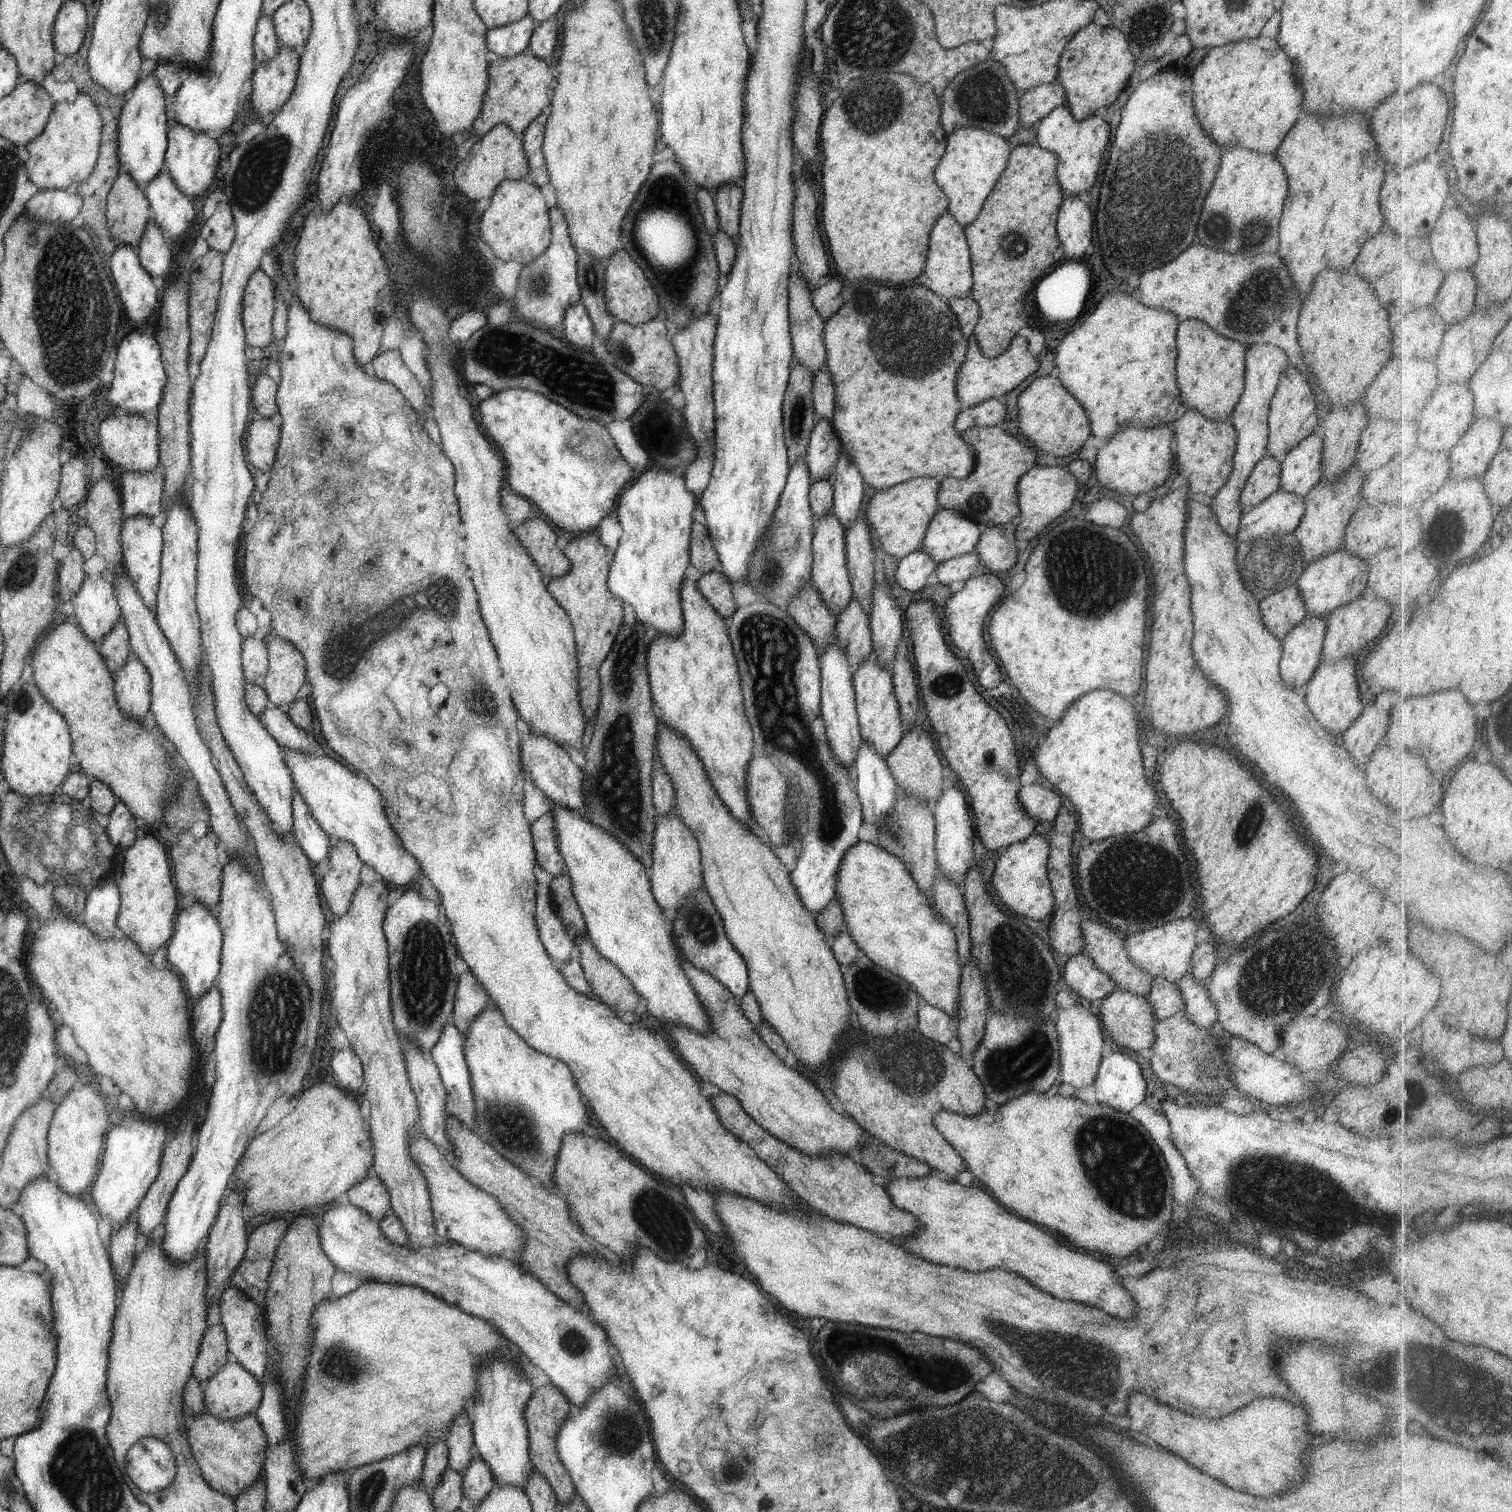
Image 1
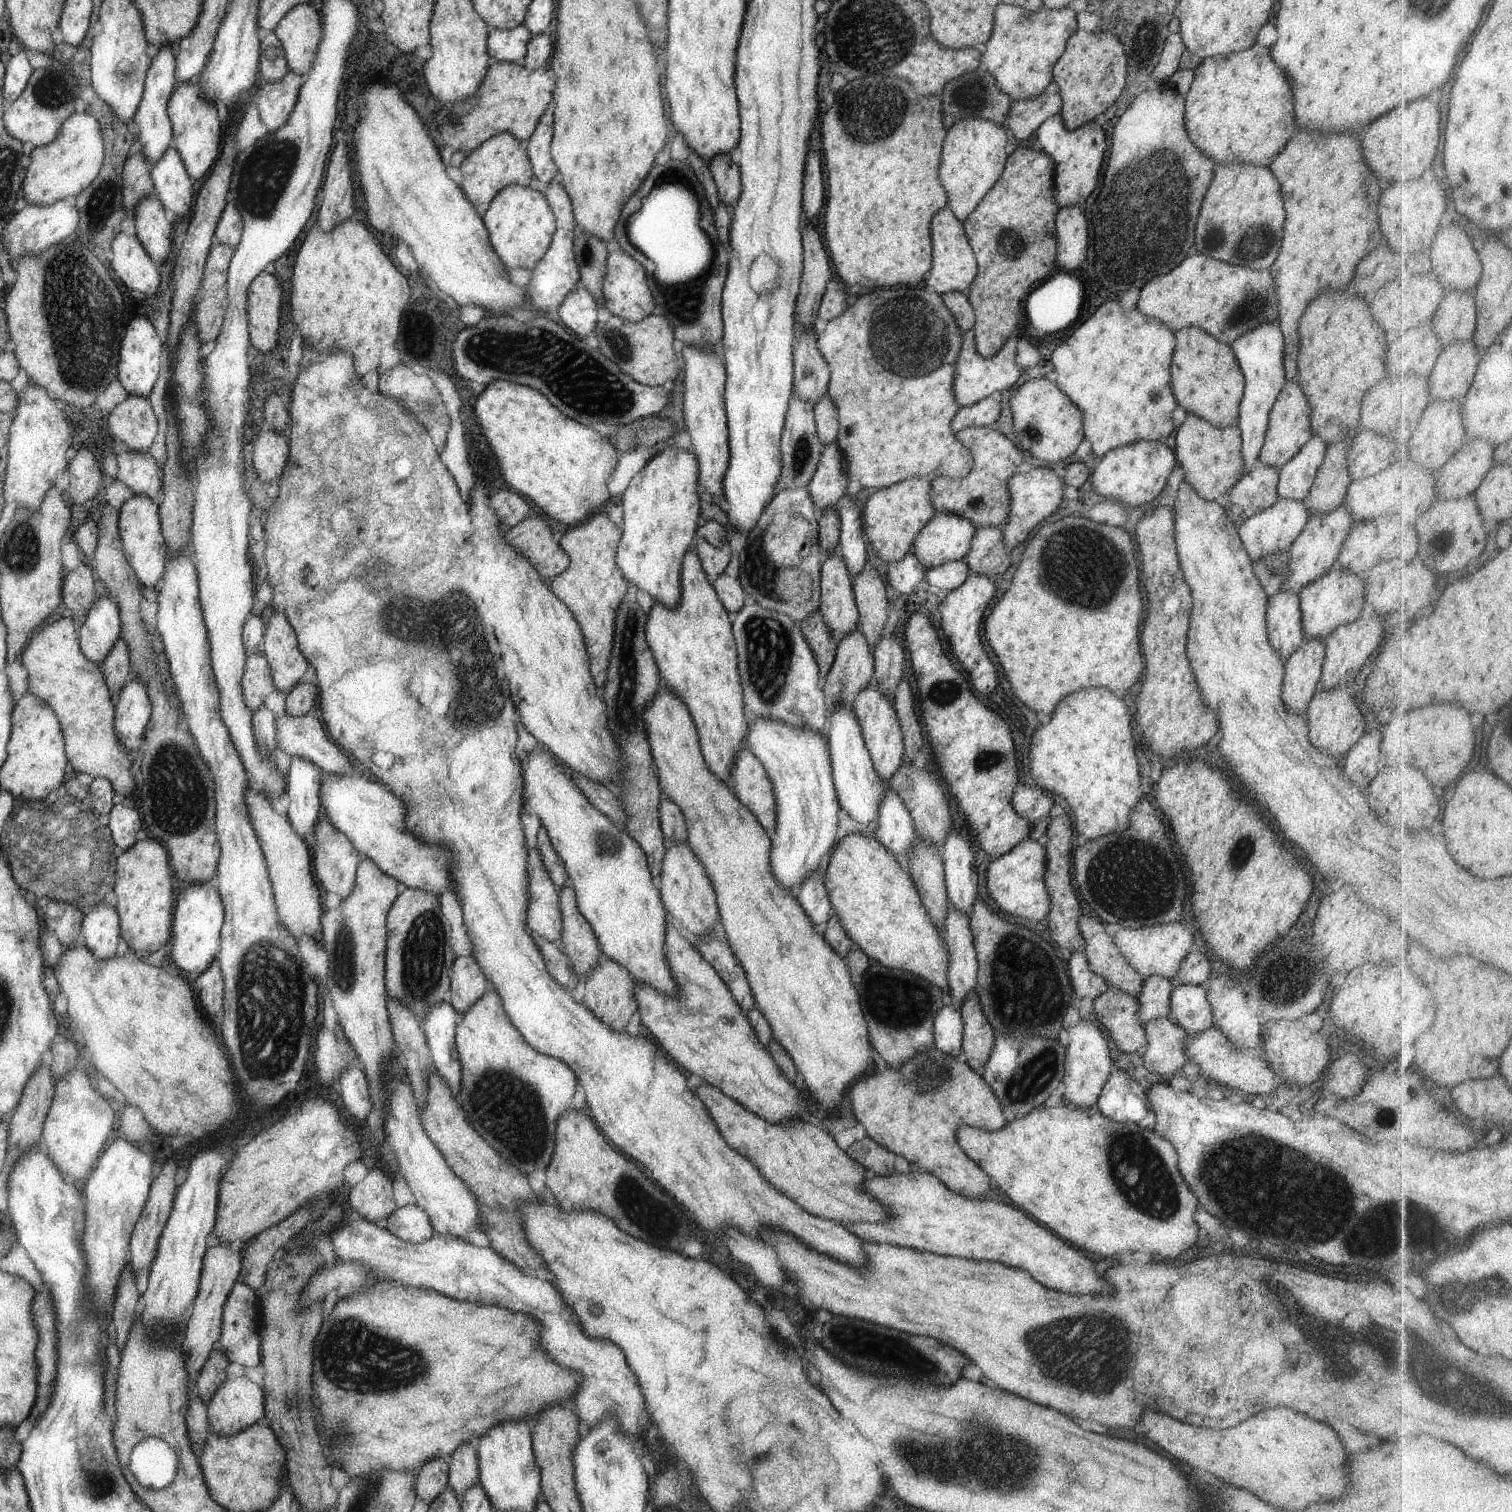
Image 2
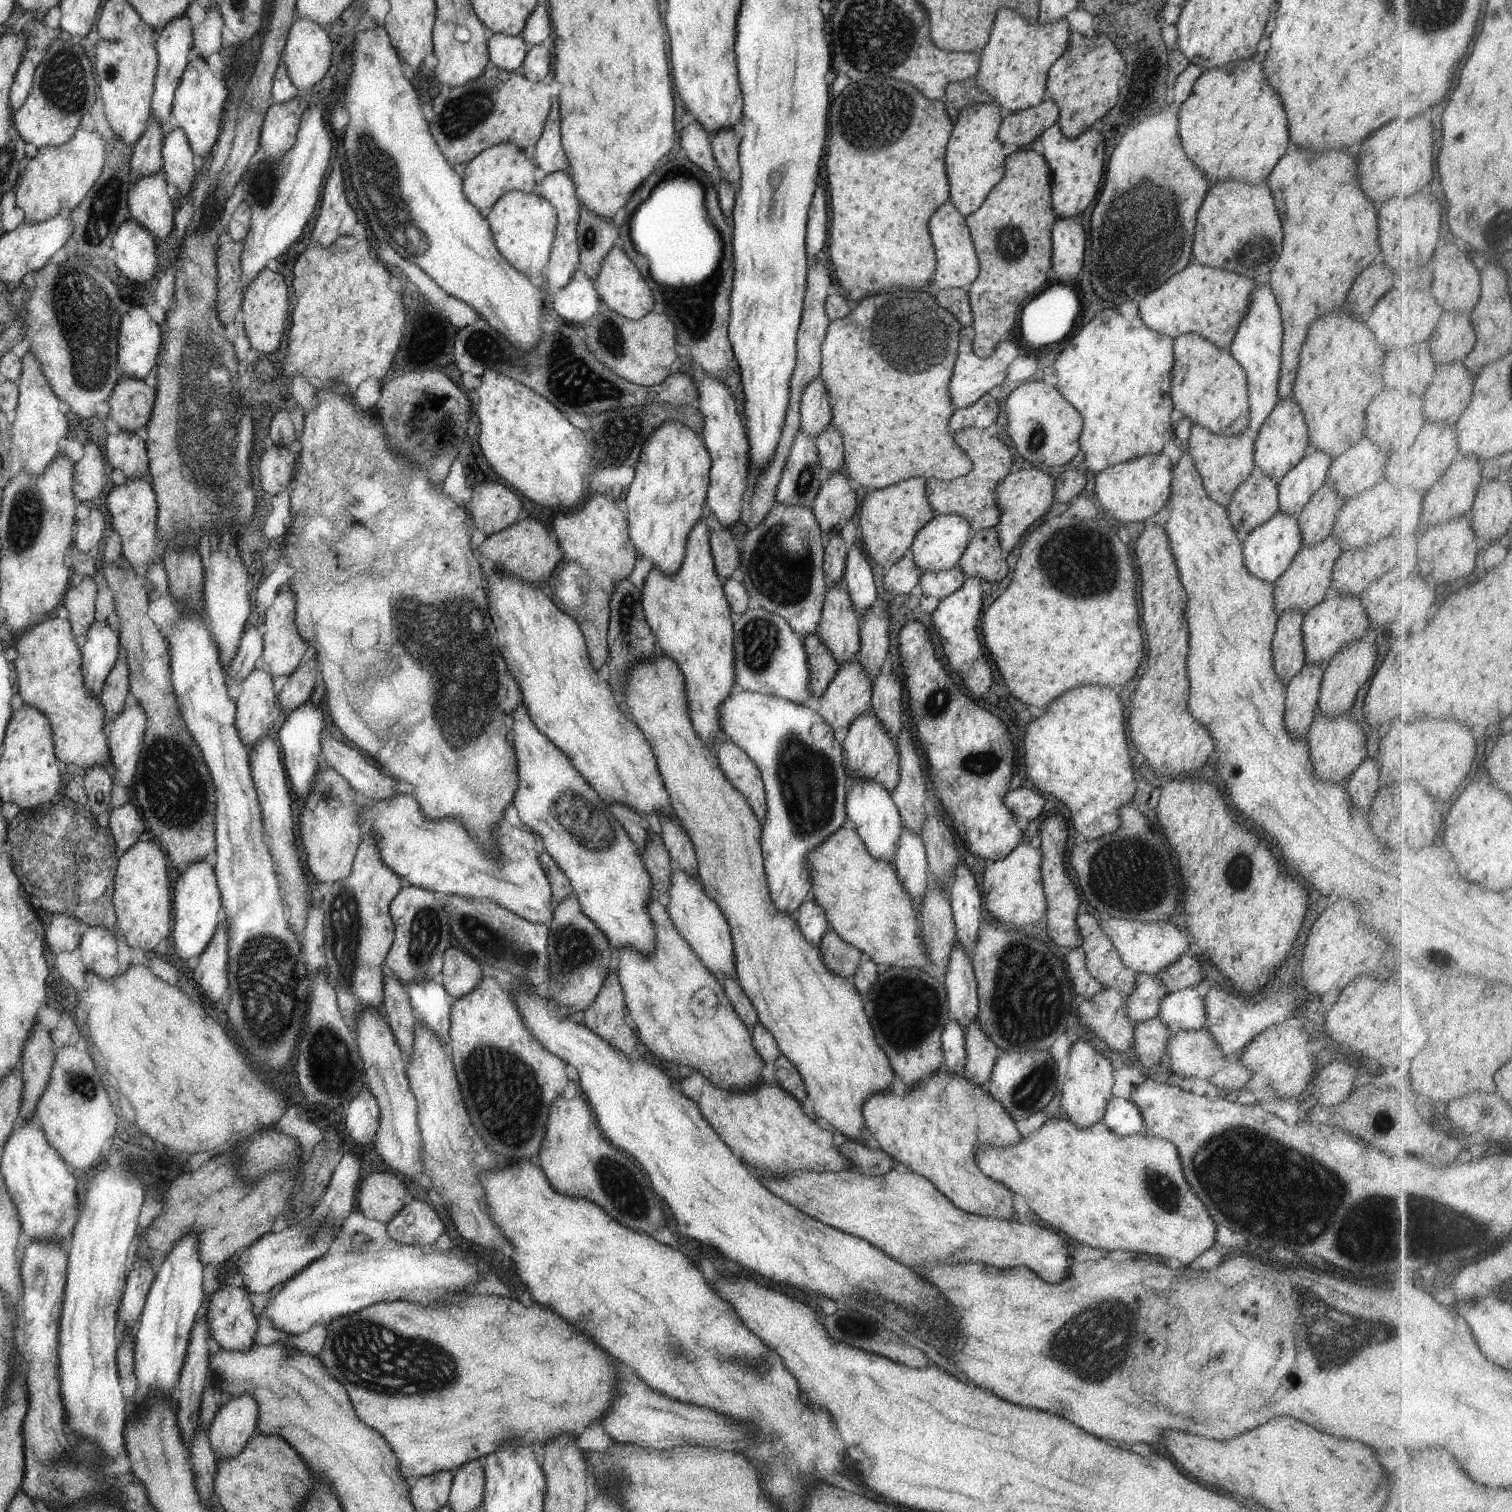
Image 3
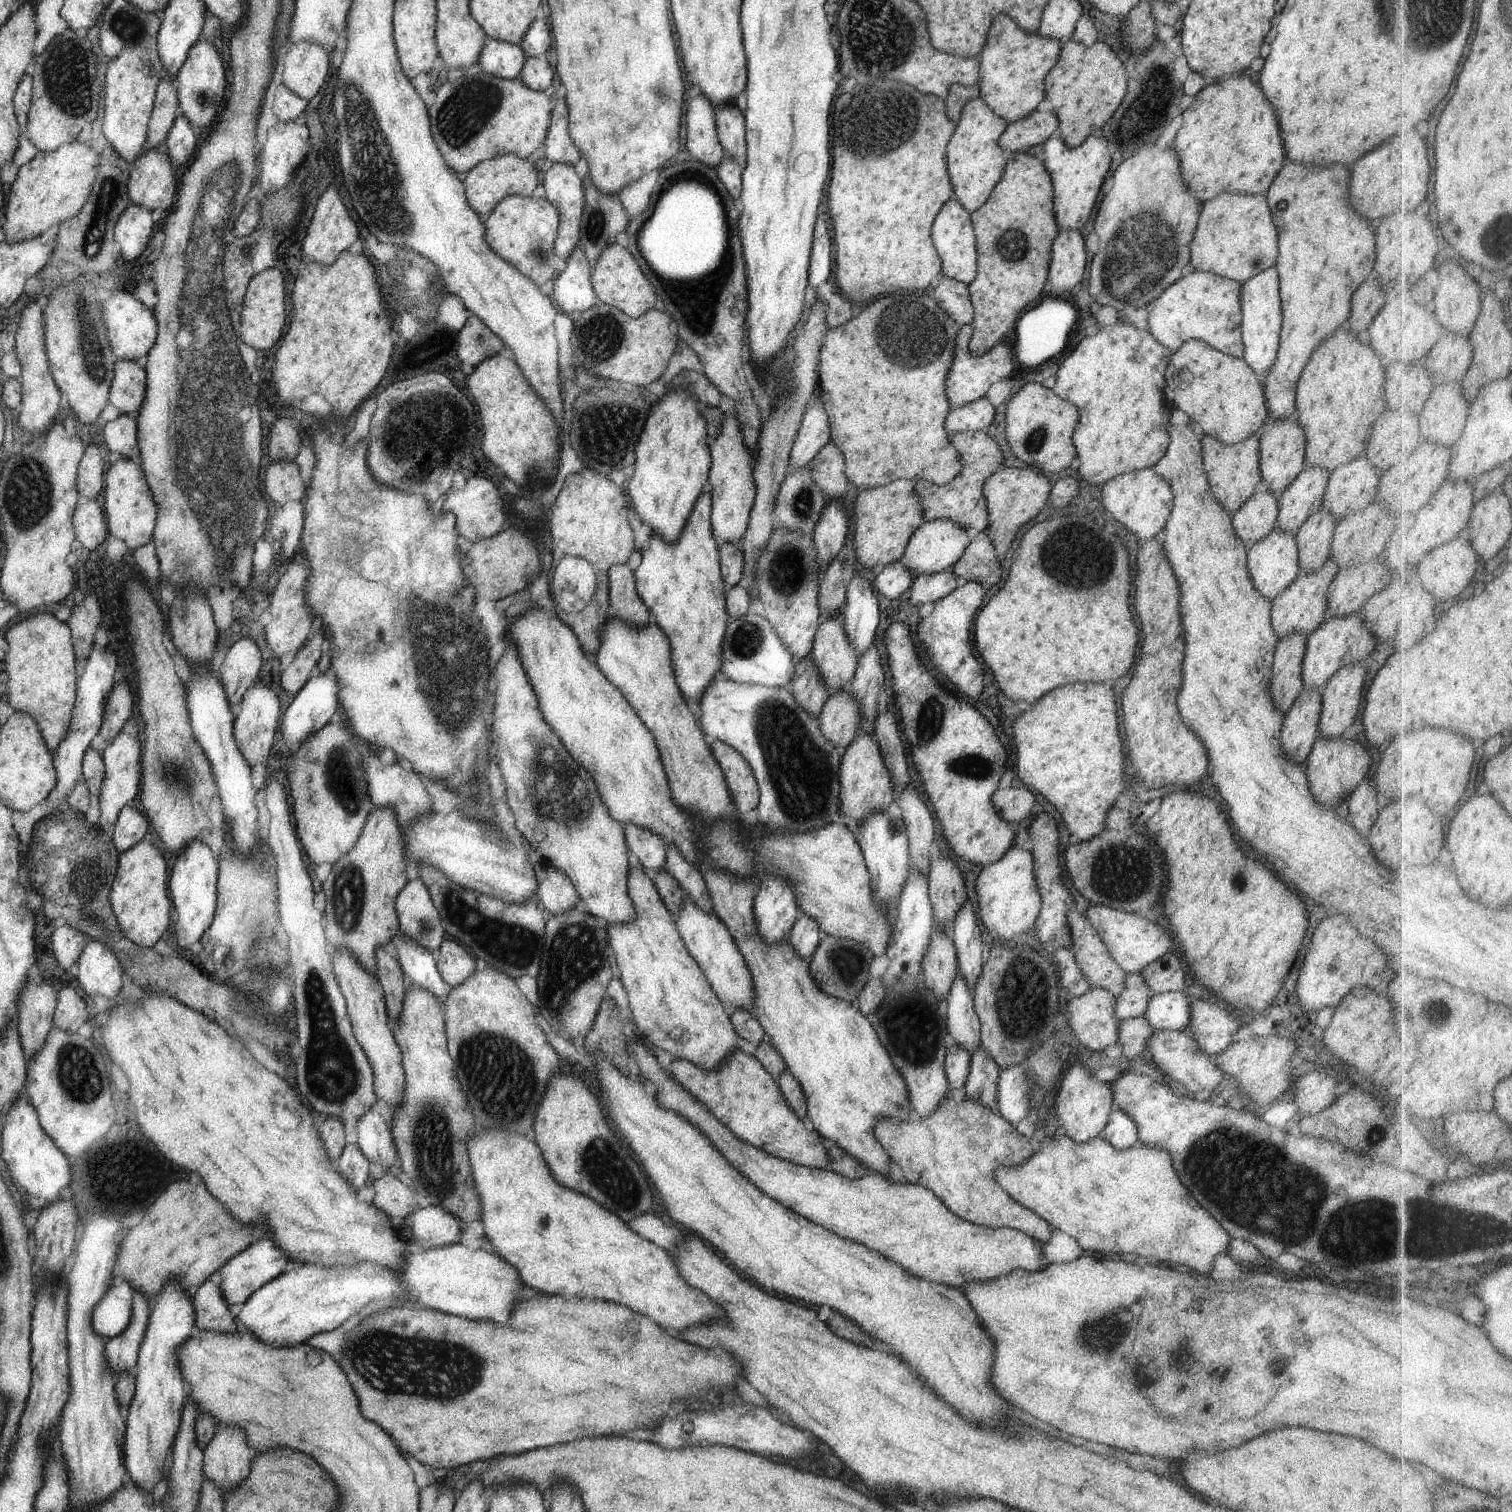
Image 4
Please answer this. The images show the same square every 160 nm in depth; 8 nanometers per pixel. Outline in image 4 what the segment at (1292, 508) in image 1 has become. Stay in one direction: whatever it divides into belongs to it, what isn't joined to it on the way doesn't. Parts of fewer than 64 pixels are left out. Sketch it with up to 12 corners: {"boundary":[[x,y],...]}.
{"boundary":[[1275,529],[1247,551],[1254,588],[1273,601],[1299,574],[1294,534]]}

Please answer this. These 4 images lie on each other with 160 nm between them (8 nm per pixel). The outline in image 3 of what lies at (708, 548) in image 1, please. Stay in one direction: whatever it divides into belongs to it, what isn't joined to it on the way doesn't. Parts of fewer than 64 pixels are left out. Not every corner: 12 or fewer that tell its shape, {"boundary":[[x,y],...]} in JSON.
{"boundary":[[712,530],[714,570],[728,580],[742,561],[730,530]]}

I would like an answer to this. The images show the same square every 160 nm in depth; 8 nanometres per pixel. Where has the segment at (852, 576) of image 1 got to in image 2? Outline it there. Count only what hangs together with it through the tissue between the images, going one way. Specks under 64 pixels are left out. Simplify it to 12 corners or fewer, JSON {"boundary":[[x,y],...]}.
{"boundary":[[868,560],[853,576],[857,628],[874,650],[886,628],[884,582]]}

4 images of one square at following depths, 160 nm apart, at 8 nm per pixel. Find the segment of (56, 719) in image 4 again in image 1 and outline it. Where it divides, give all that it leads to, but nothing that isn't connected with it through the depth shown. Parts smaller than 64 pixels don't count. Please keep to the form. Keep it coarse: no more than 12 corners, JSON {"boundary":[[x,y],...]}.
{"boundary":[[61,620],[33,681],[69,723],[87,803],[154,824],[177,757],[117,704],[97,644]]}

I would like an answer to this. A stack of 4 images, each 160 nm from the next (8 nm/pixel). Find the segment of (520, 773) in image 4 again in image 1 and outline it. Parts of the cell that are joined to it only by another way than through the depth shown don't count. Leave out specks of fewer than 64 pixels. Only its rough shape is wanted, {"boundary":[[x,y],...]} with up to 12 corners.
{"boundary":[[547,800],[586,935],[661,1022],[707,1033],[649,872]]}

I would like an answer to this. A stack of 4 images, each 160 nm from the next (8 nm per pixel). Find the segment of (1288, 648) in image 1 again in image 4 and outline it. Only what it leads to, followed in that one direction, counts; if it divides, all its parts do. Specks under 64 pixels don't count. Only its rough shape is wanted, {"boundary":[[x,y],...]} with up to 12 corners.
{"boundary":[[1302,690],[1285,714],[1280,742],[1304,764],[1320,736],[1321,693]]}

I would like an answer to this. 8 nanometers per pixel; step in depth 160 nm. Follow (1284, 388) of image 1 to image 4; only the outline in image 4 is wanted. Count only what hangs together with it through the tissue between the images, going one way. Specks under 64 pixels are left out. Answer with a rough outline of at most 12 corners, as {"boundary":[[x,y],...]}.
{"boundary":[[1267,420],[1260,470],[1270,492],[1284,493],[1305,469],[1303,428]]}

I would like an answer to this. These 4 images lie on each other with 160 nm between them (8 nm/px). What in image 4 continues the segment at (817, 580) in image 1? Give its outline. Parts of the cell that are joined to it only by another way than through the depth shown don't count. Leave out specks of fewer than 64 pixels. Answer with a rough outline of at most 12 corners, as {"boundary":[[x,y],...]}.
{"boundary":[[842,614],[823,618],[809,654],[831,694],[848,687],[859,655]]}

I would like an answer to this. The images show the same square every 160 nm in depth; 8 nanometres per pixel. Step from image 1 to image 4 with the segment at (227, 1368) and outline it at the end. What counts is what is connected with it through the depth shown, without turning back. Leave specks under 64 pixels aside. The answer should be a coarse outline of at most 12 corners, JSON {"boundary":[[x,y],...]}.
{"boundary":[[223,1425],[206,1444],[205,1476],[224,1496],[257,1456],[241,1429]]}

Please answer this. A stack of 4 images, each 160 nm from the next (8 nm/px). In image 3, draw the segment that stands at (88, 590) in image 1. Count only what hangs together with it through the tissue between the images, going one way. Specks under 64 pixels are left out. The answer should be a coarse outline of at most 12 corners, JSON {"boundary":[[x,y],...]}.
{"boundary":[[108,622],[88,628],[82,648],[86,690],[101,696],[118,658]]}

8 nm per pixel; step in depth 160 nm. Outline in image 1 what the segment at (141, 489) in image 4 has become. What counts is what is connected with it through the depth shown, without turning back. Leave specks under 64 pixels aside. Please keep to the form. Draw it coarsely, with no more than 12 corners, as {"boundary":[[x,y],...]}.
{"boundary":[[146,515],[122,527],[124,572],[157,606],[162,530]]}

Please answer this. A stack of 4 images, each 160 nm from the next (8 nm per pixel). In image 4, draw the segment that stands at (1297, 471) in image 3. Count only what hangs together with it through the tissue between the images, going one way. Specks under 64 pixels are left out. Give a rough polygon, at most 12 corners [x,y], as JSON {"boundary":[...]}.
{"boundary":[[1306,465],[1278,496],[1277,527],[1295,536],[1323,506],[1326,469]]}

